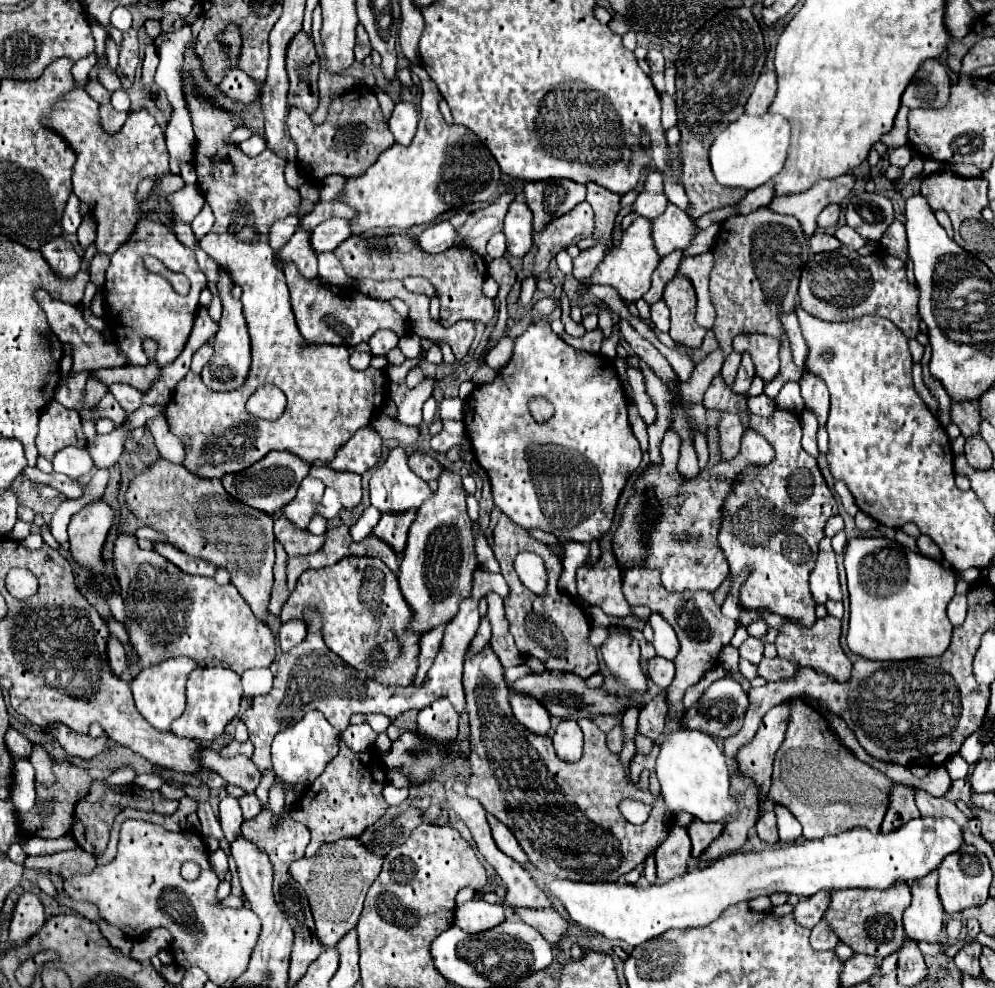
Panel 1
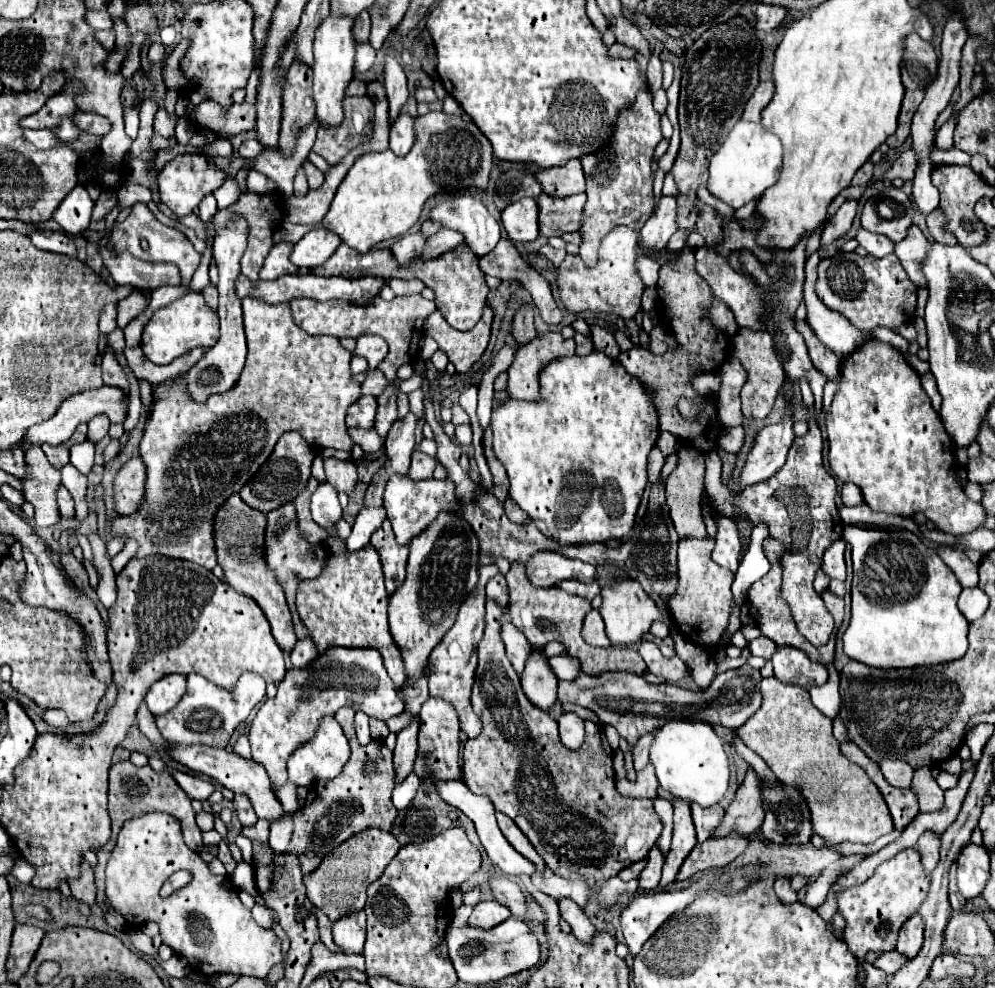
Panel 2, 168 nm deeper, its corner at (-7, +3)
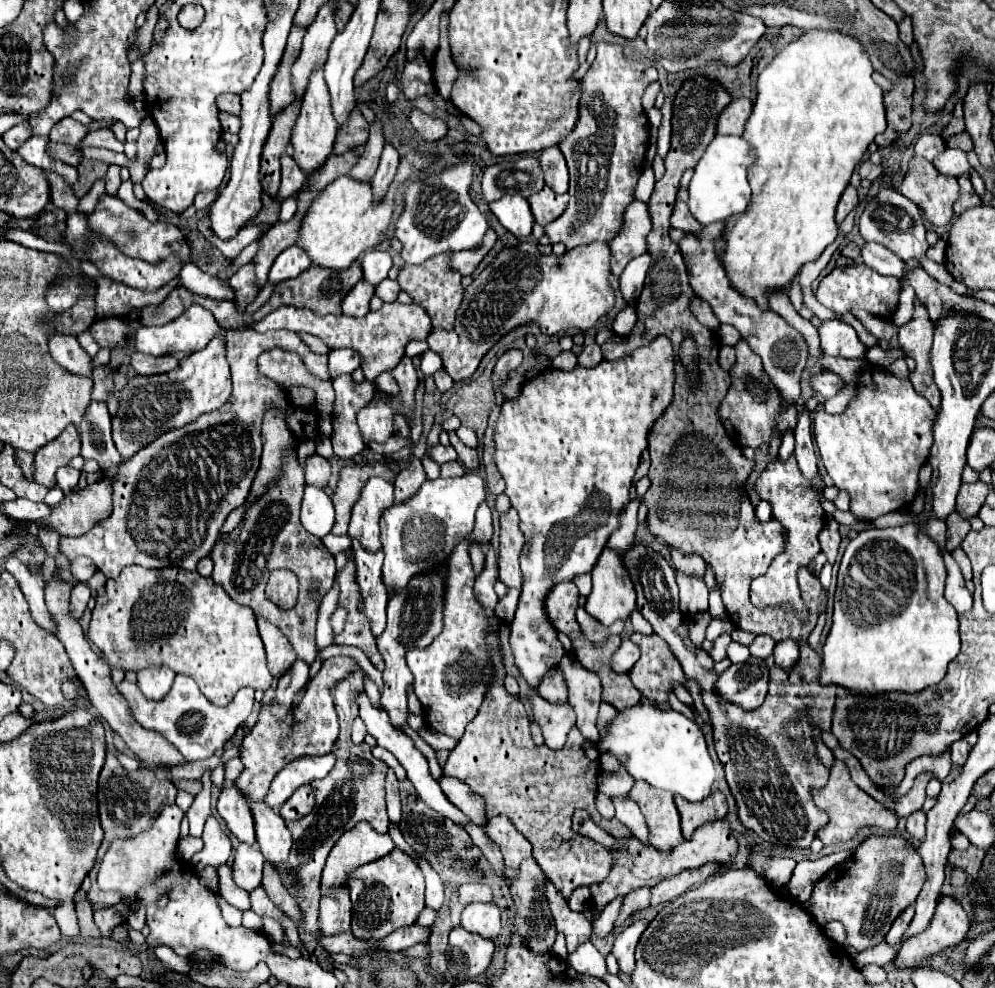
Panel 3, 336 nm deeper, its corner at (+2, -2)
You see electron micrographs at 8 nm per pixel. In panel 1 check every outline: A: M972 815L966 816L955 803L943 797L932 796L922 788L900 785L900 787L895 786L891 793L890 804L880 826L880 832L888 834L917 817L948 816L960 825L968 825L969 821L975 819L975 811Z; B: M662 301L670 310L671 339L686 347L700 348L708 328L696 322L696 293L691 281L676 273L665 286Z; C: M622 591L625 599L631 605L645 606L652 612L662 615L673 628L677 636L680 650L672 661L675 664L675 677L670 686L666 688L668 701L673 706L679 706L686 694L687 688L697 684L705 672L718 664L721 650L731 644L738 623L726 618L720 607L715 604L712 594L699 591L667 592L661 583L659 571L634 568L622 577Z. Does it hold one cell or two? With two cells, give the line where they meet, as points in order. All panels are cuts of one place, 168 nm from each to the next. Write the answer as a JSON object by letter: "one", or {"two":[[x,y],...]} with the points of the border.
{"A":{"two":[[909,787],[913,793],[913,799],[920,816]]},"B":"one","C":"one"}

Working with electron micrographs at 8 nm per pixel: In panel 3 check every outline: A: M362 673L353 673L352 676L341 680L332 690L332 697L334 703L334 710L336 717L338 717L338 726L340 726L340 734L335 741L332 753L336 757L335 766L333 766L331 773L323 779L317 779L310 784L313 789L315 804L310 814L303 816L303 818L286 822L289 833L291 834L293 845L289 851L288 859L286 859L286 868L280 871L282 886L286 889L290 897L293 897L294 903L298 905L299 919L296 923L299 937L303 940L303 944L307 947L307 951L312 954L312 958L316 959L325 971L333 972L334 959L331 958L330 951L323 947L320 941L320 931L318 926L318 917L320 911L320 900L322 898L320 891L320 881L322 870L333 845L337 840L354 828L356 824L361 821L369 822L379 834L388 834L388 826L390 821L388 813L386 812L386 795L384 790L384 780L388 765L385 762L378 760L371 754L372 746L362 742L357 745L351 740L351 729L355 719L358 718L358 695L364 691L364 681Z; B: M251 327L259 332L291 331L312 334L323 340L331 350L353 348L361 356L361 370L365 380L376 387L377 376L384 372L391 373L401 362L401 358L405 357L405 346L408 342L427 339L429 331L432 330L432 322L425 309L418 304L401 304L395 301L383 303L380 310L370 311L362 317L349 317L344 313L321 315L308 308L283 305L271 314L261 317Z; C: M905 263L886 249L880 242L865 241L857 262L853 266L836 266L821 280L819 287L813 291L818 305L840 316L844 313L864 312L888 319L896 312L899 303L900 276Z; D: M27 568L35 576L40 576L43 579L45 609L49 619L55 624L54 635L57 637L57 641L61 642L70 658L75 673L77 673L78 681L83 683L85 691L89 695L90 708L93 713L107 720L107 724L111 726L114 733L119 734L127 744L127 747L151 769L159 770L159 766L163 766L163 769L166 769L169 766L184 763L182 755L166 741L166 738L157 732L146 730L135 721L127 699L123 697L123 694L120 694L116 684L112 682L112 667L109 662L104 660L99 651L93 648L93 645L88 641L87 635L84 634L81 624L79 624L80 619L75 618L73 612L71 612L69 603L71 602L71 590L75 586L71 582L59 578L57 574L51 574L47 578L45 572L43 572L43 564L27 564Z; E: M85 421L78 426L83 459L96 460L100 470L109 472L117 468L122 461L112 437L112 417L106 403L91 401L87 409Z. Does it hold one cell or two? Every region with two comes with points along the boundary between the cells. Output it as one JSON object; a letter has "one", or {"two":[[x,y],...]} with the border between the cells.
{"A":"one","B":"one","C":{"two":[[857,262],[864,263],[878,273],[894,275],[899,279]]},"D":"one","E":"one"}

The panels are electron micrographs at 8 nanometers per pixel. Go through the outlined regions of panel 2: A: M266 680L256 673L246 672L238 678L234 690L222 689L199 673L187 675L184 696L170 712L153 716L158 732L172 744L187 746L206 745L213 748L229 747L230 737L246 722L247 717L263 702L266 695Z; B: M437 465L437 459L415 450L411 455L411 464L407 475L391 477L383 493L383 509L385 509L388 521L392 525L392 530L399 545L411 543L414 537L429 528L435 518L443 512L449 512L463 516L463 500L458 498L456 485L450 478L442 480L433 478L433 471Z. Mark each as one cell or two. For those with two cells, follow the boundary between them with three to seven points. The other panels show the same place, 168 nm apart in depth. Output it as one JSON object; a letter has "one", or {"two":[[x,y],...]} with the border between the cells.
{"A":"one","B":{"two":[[406,475],[416,480],[432,478]]}}

